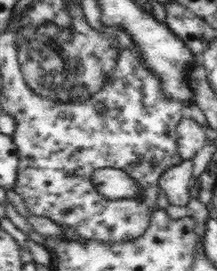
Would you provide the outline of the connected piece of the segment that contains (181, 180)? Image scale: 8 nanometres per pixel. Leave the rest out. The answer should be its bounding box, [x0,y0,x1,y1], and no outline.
[158,160,192,206]

